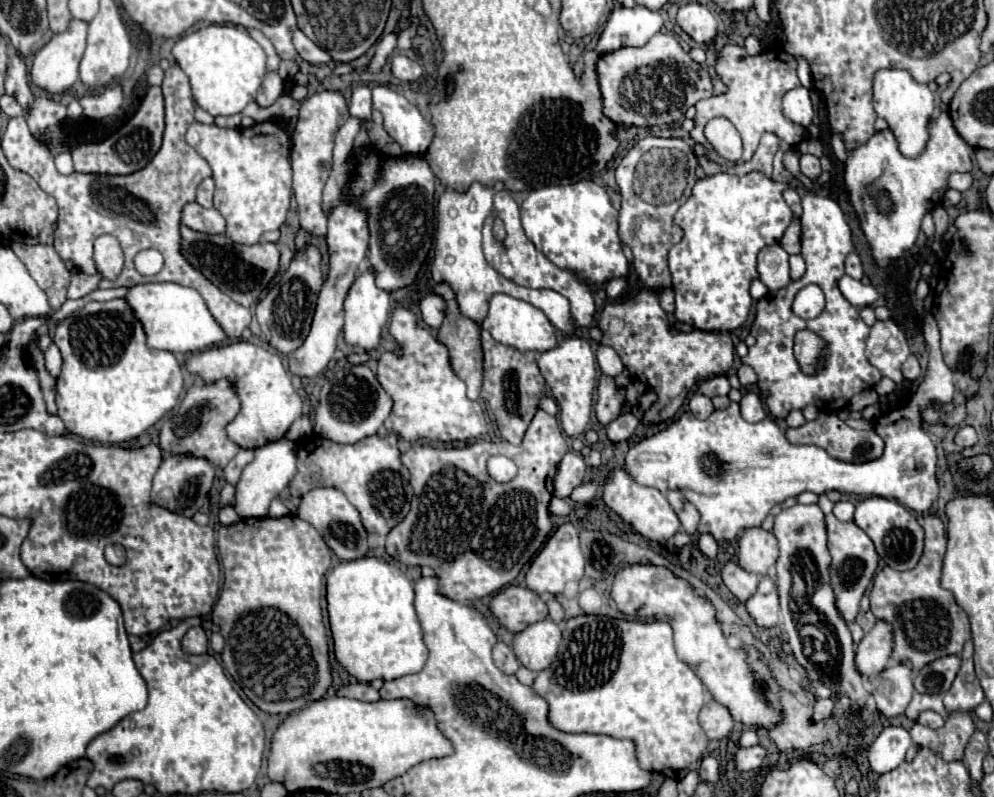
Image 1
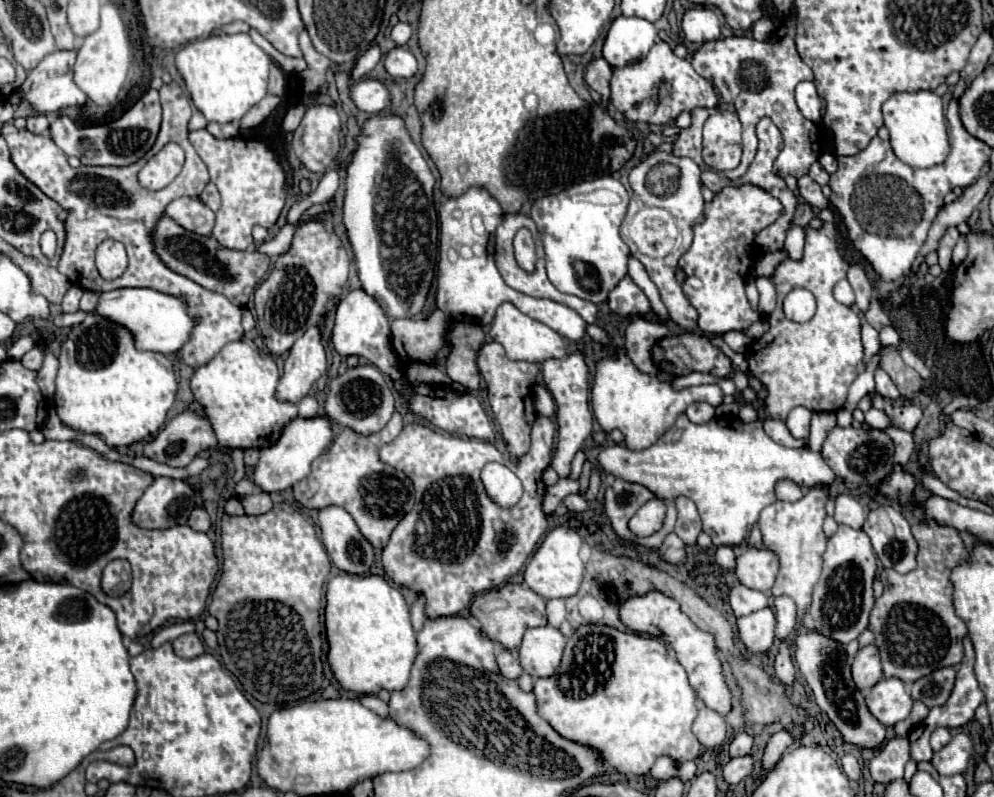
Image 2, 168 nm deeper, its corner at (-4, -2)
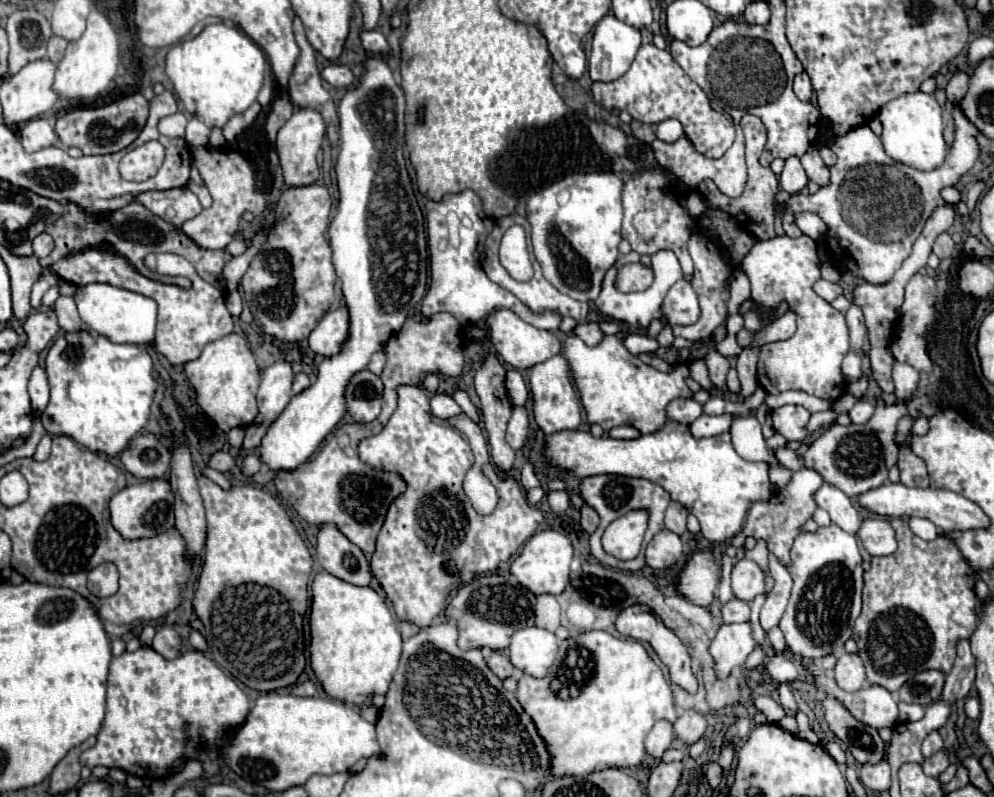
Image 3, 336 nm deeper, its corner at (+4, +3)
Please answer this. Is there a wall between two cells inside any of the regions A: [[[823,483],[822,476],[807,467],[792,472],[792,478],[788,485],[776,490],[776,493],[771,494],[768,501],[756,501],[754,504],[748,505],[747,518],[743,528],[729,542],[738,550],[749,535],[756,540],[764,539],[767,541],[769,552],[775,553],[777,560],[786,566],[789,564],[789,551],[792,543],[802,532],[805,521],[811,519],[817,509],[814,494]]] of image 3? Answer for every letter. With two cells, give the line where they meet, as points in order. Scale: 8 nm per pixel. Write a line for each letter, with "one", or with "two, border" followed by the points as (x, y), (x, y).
A: one

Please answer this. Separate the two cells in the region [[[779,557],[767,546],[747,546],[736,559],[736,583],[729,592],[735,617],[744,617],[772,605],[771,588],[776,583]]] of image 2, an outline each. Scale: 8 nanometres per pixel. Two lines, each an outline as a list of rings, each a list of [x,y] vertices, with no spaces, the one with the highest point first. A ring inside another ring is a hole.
[[[747,546],[736,559],[736,582],[770,595],[780,567],[779,557],[767,546]]]
[[[736,582],[730,589],[729,601],[735,617],[744,617],[772,605],[772,596]]]

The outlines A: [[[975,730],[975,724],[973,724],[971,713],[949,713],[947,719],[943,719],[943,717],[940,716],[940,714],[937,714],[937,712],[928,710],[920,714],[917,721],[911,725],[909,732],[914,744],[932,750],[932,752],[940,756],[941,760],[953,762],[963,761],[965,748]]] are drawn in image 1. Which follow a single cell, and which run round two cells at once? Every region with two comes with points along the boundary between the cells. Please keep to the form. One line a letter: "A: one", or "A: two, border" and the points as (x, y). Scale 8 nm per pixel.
A: two, border (945, 719), (943, 724), (936, 729), (916, 721)

